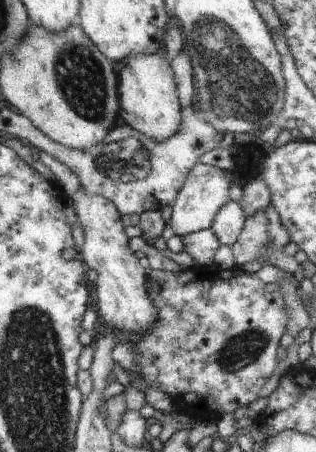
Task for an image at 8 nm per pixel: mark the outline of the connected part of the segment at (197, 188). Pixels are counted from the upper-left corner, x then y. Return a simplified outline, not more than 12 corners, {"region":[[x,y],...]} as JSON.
{"region":[[199,162],[172,208],[169,234],[211,229],[231,201],[227,171]]}

